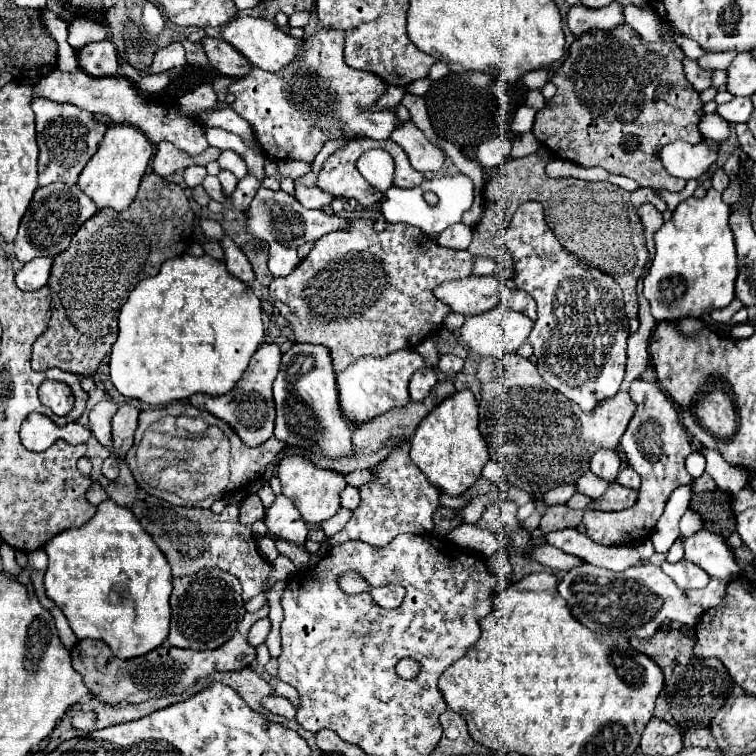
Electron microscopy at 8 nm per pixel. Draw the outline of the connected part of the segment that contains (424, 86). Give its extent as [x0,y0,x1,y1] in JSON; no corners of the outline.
[406,77,431,96]

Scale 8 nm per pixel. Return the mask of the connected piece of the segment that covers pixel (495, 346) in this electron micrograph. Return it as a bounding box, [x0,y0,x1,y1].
[459,303,533,357]

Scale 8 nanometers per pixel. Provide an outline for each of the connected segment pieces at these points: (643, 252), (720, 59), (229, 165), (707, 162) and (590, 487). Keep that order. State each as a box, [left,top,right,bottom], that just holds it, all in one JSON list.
[[469,155,659,319],[699,51,737,69],[217,149,247,179],[659,141,717,179],[577,471,611,499]]

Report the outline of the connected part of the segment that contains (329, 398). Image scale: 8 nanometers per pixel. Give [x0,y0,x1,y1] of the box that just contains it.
[273,343,359,459]

